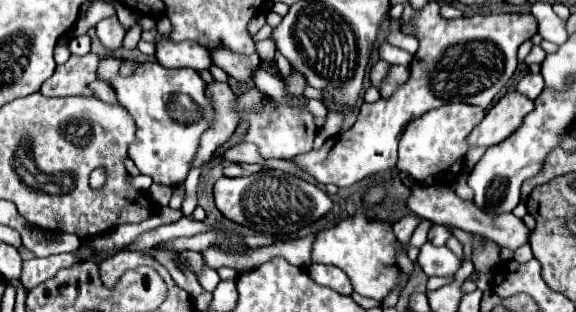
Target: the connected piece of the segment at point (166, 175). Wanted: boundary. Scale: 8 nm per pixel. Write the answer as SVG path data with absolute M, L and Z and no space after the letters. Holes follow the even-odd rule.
M107 58L105 62L101 62L99 78L109 80L113 84L119 104L125 106L135 120L137 142L129 146L129 158L135 162L139 172L151 176L155 184L165 186L181 184L193 166L201 134L211 128L211 122L215 118L215 108L211 98L207 96L205 80L195 70L169 70L157 62L145 62L131 78L121 78L117 74L119 66L121 60ZM175 94L189 94L193 102L201 106L203 114L197 122L189 126L167 126L167 110Z

